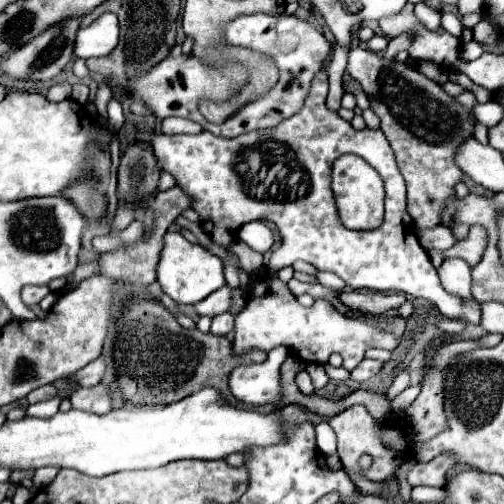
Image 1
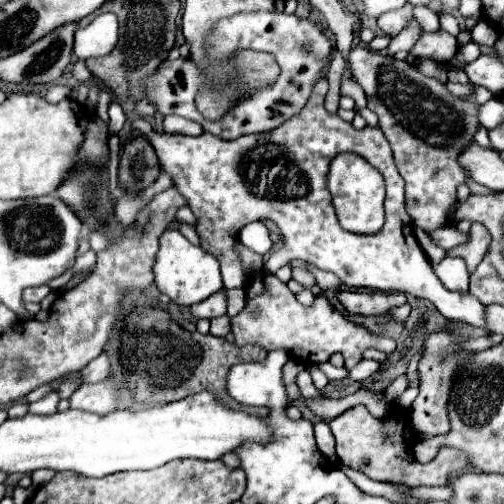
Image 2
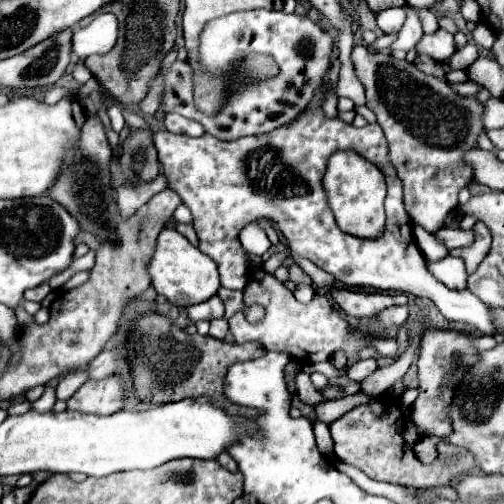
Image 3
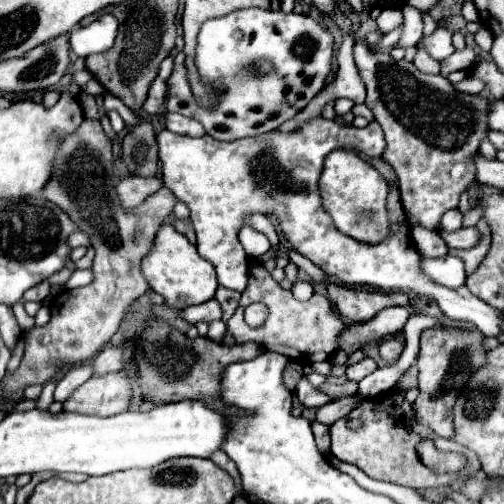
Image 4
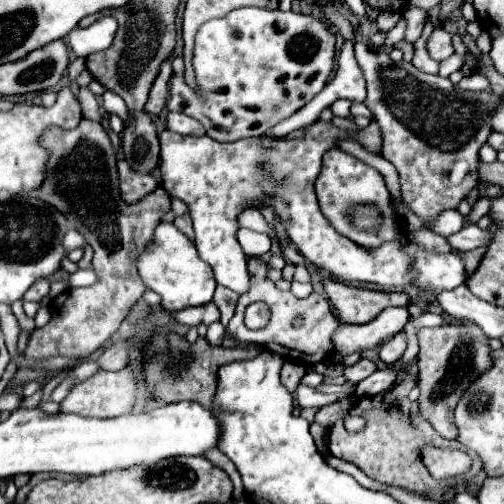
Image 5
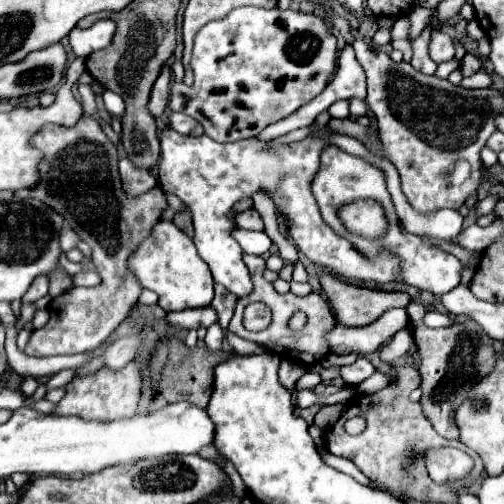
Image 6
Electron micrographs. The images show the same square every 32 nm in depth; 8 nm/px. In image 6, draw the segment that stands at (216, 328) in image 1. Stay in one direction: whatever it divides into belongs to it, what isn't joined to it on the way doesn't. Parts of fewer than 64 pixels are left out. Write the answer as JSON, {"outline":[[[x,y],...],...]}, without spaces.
{"outline":[[[214,322],[214,324],[208,328],[208,334],[206,334],[204,342],[206,342],[206,346],[208,346],[210,350],[216,350],[216,348],[220,348],[220,346],[222,346],[224,336],[226,336],[226,332],[220,328],[220,324],[218,324],[218,322]]]}

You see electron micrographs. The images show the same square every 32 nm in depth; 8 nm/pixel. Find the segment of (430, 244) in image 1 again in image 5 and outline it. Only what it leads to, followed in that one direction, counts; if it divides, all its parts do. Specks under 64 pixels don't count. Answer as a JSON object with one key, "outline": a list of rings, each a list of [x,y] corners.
{"outline":[[[470,224],[470,226],[464,226],[460,232],[448,236],[448,244],[452,244],[452,248],[456,248],[456,250],[474,250],[474,248],[490,242],[494,232],[496,232],[494,226],[490,226],[488,232],[484,232],[476,224]]]}

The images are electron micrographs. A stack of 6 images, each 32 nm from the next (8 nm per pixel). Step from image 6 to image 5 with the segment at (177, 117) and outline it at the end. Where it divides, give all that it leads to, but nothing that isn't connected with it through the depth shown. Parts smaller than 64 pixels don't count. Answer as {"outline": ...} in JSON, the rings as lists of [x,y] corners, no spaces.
{"outline":[[[170,112],[168,114],[168,124],[166,126],[172,126],[172,132],[178,132],[178,134],[188,134],[188,136],[204,136],[204,128],[198,120],[186,116],[186,114],[178,114],[178,112]]]}

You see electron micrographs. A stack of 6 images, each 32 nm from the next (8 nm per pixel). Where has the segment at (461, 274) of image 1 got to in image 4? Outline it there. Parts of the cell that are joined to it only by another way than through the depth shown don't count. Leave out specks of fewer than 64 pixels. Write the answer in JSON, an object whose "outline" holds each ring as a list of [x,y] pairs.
{"outline":[[[446,254],[442,258],[428,258],[422,256],[422,270],[438,284],[444,284],[446,288],[460,288],[466,284],[466,272],[464,262],[452,254]]]}

